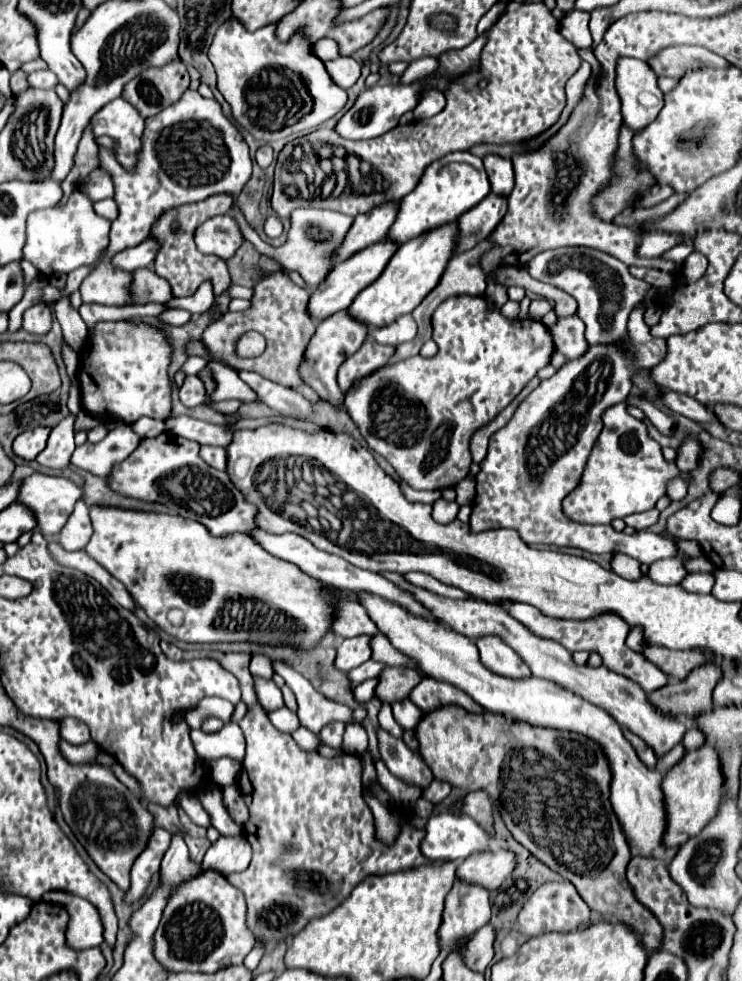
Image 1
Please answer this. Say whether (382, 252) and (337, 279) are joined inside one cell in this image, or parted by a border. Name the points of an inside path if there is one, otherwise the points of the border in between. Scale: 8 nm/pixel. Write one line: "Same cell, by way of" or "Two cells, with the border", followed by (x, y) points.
Same cell, by way of (359, 262)

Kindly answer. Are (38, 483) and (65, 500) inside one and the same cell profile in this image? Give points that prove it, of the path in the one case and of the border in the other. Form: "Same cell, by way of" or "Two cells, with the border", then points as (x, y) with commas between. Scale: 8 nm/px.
Same cell, by way of (50, 494)

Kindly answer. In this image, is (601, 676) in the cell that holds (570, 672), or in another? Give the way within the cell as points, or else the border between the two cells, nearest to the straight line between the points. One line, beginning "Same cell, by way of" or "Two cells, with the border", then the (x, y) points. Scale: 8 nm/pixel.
Same cell, by way of (585, 678)

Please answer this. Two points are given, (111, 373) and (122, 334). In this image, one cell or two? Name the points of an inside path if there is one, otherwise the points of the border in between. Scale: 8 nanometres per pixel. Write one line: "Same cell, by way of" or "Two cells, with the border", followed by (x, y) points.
Same cell, by way of (123, 353)

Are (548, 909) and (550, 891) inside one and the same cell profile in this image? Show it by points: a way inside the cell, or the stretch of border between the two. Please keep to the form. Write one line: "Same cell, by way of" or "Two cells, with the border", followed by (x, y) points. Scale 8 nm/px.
Same cell, by way of (547, 904)

